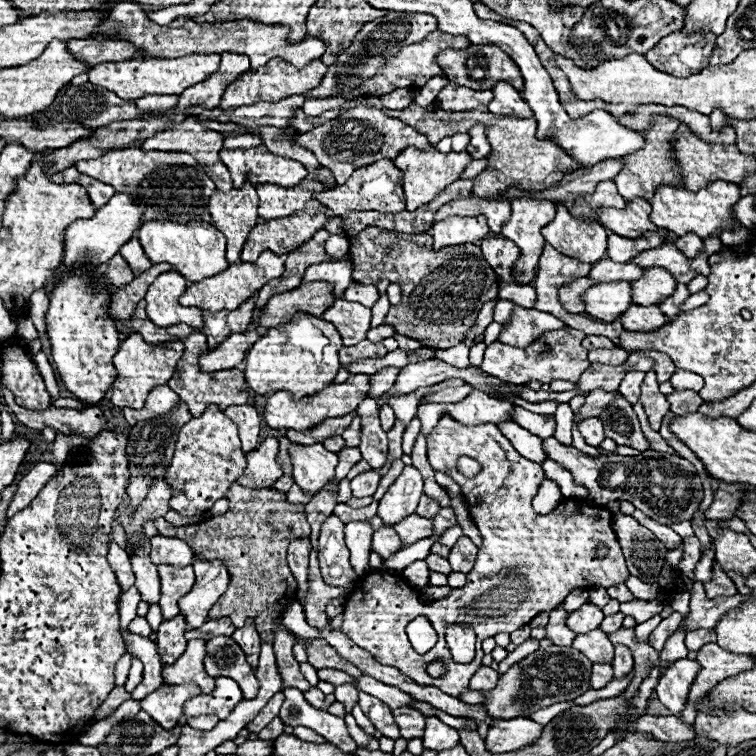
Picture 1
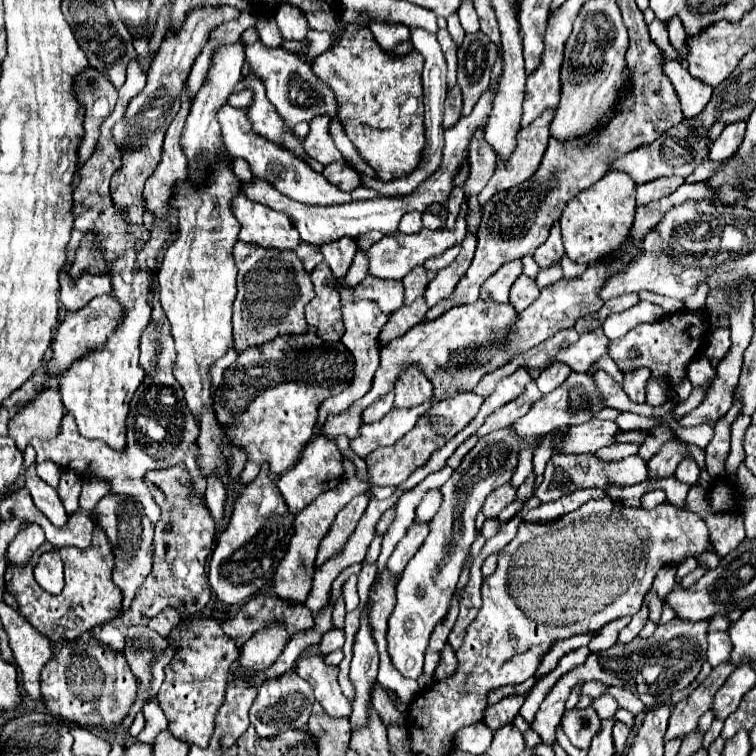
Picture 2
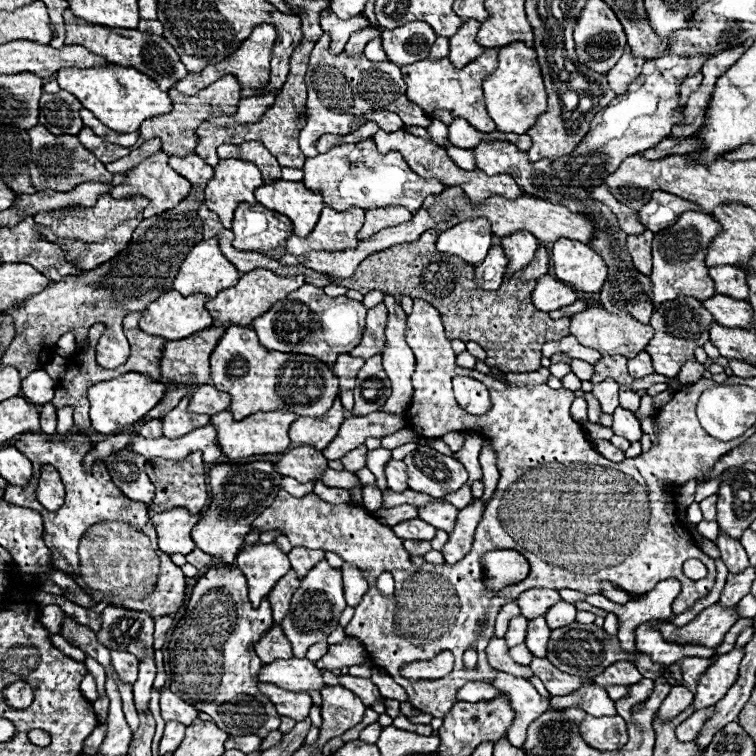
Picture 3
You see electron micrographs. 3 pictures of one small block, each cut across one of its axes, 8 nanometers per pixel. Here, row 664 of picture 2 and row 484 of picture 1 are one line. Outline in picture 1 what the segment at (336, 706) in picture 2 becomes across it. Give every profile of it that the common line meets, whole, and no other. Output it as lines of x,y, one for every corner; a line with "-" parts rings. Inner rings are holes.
320,442
312,446
290,446
290,456
294,464
294,482
310,496
316,496
326,484
334,480
334,468
338,456
328,452

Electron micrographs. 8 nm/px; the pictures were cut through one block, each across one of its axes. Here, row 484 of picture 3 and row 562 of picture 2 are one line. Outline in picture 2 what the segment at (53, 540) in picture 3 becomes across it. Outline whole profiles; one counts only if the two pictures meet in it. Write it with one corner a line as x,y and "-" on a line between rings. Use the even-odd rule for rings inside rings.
96,526
92,532
92,544
84,550
66,546
60,548
60,556
64,560
64,574
66,574
66,586
60,594
50,594
42,590
34,580
34,564
36,558
40,558
42,552
46,552
50,544
44,544
38,548
24,566
16,566
8,562
6,568
6,588
16,594
18,598
18,610
20,614
46,638
52,642
64,642
64,640
76,640
84,632
92,632
96,626
102,626
104,622
114,620
122,610
122,592
112,584
112,568
114,568
114,556
112,556
112,544
108,544
108,536
104,536
102,528

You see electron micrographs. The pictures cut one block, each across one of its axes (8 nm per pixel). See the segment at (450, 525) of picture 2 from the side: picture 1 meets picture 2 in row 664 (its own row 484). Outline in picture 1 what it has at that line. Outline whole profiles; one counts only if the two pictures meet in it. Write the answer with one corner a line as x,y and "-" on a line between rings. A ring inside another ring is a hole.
404,466
394,486
380,500
376,516
380,516
386,526
394,526
402,522
406,516
416,512
422,492
424,490
422,490
420,472
414,466

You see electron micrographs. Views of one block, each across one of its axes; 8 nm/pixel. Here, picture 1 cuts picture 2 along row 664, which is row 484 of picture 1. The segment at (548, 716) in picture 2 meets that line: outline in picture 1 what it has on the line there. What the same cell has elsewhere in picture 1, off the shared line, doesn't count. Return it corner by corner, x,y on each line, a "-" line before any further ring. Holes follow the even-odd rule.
556,438
544,440
544,452
564,470
570,470
574,482
588,488
592,504
606,506
612,500
628,500
648,518
660,524
676,524
682,520
690,520
704,496
702,482
694,466
674,454
644,450
638,456
608,454
600,458
590,458
572,446
560,444

